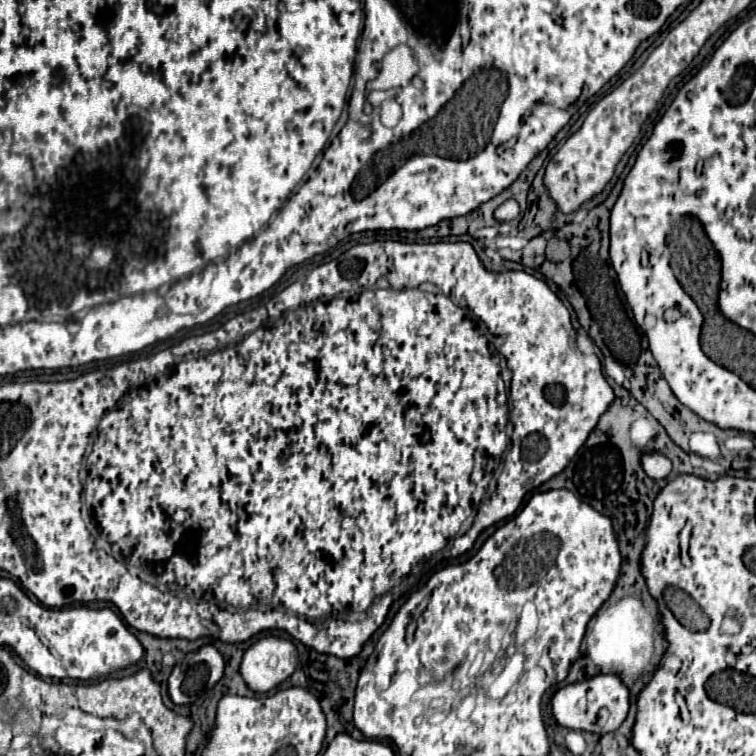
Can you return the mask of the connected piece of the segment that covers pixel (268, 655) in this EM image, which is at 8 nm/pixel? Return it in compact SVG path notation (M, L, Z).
M264 637L244 653L240 673L254 693L268 693L284 683L296 665L298 651L290 641Z

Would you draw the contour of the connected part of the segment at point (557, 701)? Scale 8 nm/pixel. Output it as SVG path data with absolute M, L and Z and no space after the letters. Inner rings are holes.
M596 675L588 681L566 685L554 693L552 713L562 727L590 733L610 733L618 729L628 715L628 687L618 675Z

